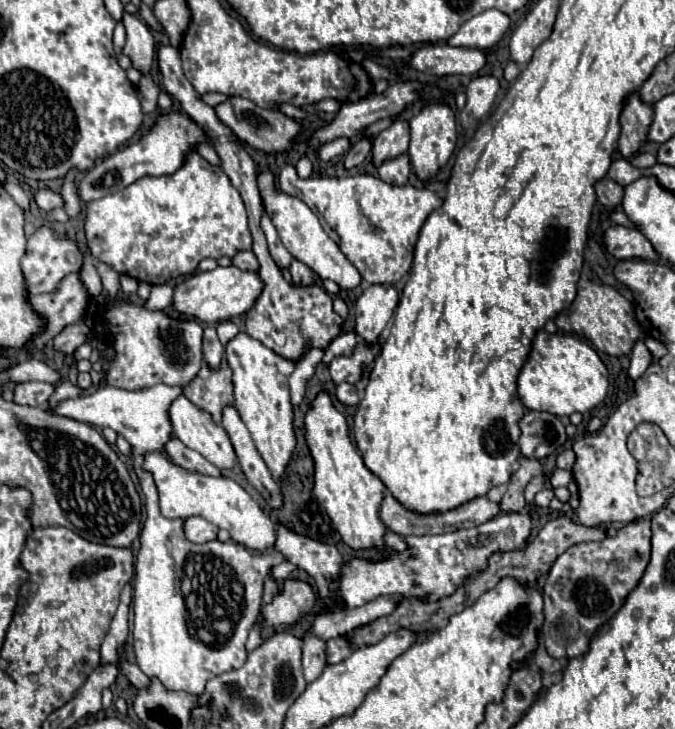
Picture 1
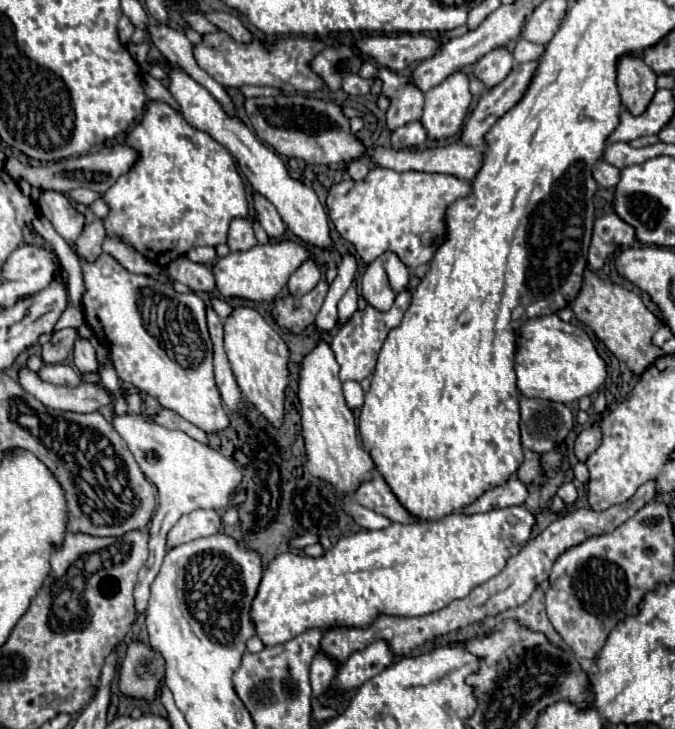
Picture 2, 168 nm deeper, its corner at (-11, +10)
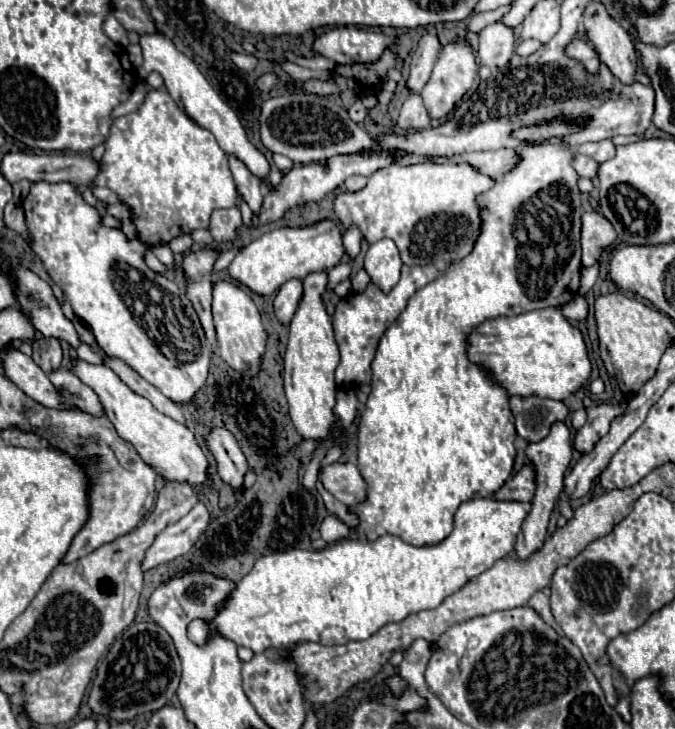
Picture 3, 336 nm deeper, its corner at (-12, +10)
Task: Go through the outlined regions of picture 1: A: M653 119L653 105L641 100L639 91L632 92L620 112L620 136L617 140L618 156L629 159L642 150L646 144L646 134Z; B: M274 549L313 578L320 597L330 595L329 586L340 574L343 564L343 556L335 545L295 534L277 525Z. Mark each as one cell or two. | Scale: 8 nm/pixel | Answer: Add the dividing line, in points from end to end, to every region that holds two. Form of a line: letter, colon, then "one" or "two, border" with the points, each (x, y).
A: one
B: one

